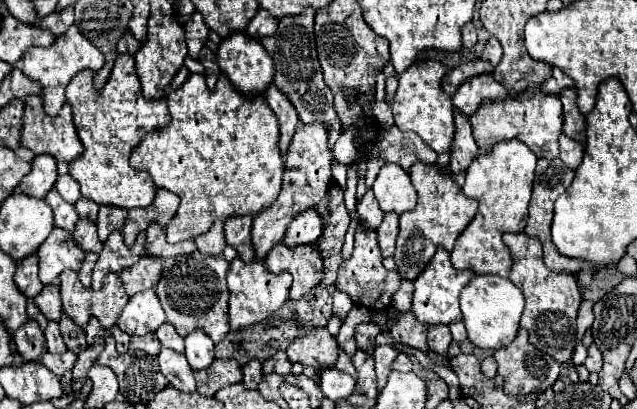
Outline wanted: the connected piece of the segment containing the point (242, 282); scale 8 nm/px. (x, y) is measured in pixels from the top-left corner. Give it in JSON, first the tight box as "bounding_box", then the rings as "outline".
{"bounding_box":[227,256,291,330],"outline":[[[241,256],[233,258],[229,274],[227,274],[227,286],[231,292],[229,298],[229,326],[231,330],[239,330],[243,326],[251,326],[255,322],[265,320],[271,316],[289,296],[289,286],[291,286],[291,274],[273,274],[267,270],[263,260],[253,260],[253,262],[243,262]]]}

